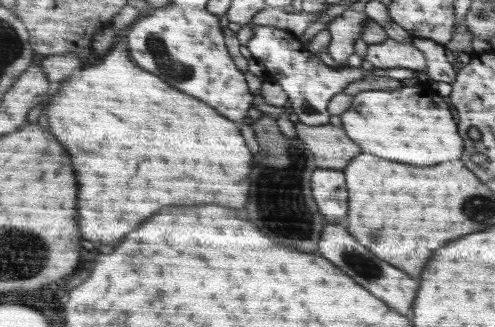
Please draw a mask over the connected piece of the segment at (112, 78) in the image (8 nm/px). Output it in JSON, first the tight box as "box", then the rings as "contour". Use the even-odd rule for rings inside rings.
{"box":[49,25,253,244],"contour":[[[127,25],[117,34],[118,42],[112,47],[113,50],[104,54],[103,62],[97,66],[85,68],[79,78],[71,78],[59,94],[53,98],[49,110],[51,116],[51,130],[53,134],[67,146],[75,160],[75,172],[79,174],[79,228],[83,230],[85,240],[101,242],[101,244],[117,244],[121,242],[129,232],[133,232],[137,226],[141,226],[139,220],[147,220],[161,212],[161,206],[193,206],[193,204],[219,204],[219,206],[231,206],[231,208],[243,208],[247,204],[247,192],[249,192],[249,180],[247,176],[251,174],[251,162],[253,154],[247,148],[239,128],[235,126],[235,121],[227,118],[209,106],[206,102],[201,102],[198,97],[192,97],[183,91],[171,88],[170,84],[165,84],[157,76],[149,74],[147,70],[139,68],[133,64],[133,59],[127,48],[127,37],[130,25]]]}

